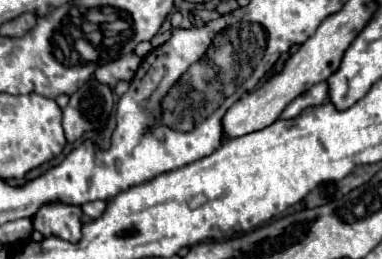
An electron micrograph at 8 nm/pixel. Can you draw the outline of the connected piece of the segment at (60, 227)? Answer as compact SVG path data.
M61 203L43 205L33 217L33 229L45 237L57 235L75 243L81 239L81 215L81 207Z

